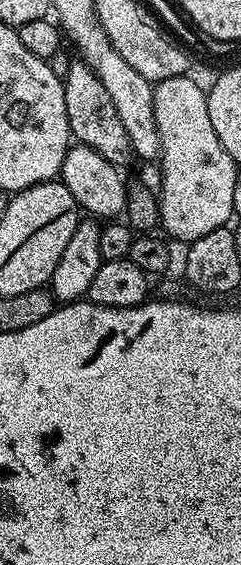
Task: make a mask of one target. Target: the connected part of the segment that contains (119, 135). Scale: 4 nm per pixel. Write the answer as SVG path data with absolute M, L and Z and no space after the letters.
M81 59L73 60L70 71L64 78L64 98L66 99L66 119L68 132L79 144L90 147L102 155L114 166L124 167L128 160L133 160L134 154L126 128L118 117L117 108L110 99L110 94L103 87L102 80L90 66Z

